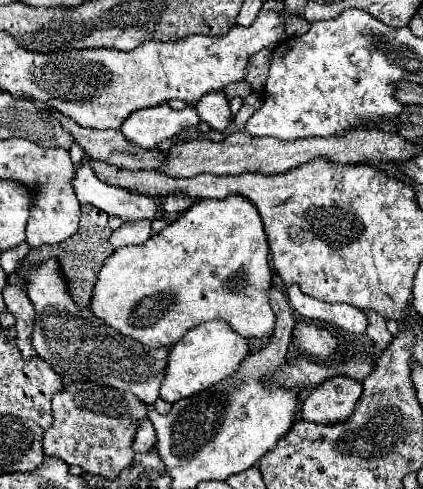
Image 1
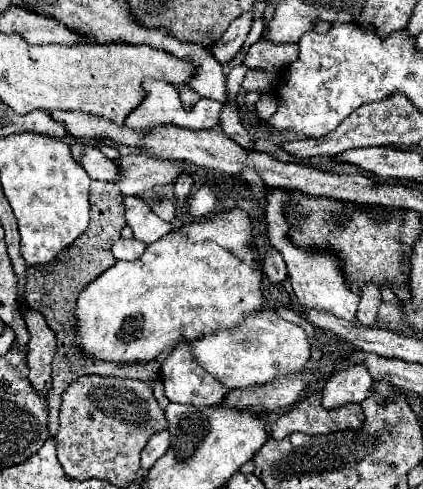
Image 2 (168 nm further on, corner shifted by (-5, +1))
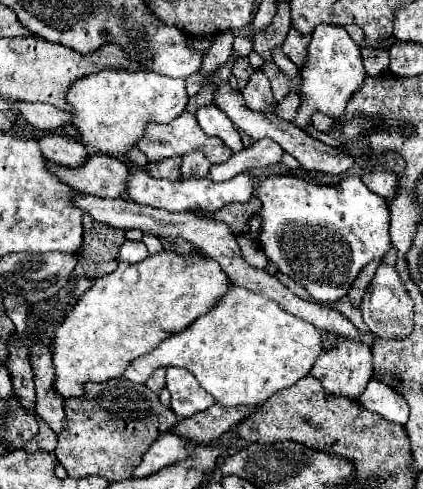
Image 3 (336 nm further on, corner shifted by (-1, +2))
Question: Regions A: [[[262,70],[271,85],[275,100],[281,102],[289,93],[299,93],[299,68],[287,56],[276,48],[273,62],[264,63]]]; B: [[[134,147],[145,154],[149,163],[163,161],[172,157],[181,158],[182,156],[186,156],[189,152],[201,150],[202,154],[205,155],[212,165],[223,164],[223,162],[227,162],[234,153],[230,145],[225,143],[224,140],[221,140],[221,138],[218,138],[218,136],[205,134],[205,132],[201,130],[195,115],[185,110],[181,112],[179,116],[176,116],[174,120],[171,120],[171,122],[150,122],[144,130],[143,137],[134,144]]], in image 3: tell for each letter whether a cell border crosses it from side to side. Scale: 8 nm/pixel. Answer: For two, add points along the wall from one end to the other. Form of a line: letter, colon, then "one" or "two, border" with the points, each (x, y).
A: two, border (272, 62), (283, 74), (290, 78), (296, 77)
B: one

